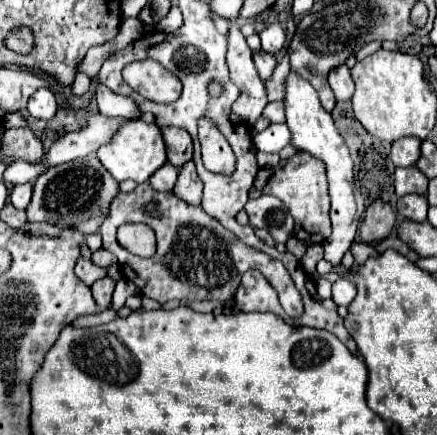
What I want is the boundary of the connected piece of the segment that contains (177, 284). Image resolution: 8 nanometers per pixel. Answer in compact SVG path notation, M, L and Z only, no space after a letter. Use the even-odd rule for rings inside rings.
M149 182L139 184L129 194L119 194L113 198L109 216L101 224L101 236L103 246L117 256L123 278L133 280L143 296L161 304L169 300L231 300L239 288L243 272L247 268L257 268L277 290L283 310L291 318L303 314L301 294L281 260L269 258L267 254L245 246L229 230L225 230L219 220L213 220L209 214L205 214L201 206L189 206L173 192L157 192ZM127 222L143 222L155 230L157 254L151 258L139 258L119 246L115 240L115 230Z

